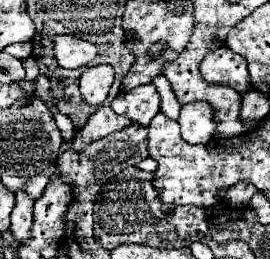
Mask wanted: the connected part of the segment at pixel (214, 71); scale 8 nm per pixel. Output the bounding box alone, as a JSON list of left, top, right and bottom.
[200,47,252,93]

